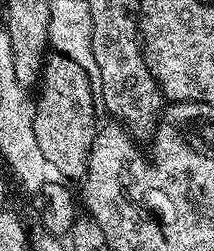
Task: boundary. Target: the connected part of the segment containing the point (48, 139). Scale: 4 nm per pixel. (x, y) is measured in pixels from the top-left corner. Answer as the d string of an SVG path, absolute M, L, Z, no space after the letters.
M51 52L45 58L40 78L42 94L34 101L34 127L36 143L44 154L47 166L54 169L59 178L85 178L88 159L96 132L94 125L94 105L96 109L96 89L91 85L84 67L64 55Z

